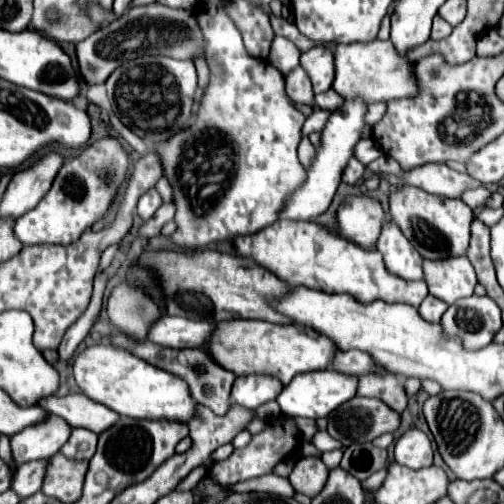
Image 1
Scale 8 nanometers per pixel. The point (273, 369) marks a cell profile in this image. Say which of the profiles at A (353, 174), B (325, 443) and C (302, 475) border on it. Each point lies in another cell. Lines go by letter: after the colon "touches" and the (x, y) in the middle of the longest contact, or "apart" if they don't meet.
A: apart
B: apart
C: apart

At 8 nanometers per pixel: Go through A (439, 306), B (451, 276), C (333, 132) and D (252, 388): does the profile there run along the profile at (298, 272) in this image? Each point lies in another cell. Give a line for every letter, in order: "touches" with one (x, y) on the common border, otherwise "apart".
A: touches (423, 300)
B: touches (427, 286)
C: touches (296, 220)
D: apart

